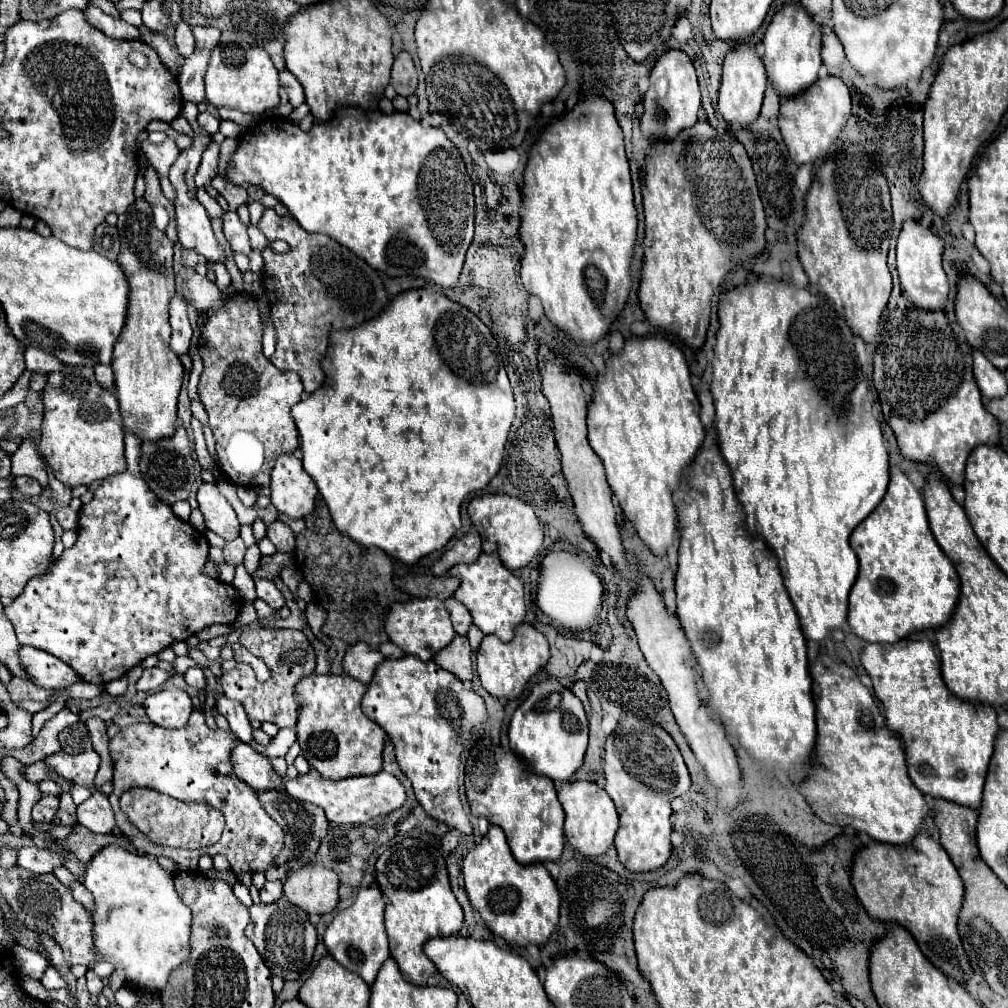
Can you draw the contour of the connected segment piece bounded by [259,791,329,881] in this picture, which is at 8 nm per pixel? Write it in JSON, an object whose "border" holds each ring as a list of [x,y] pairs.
{"border":[[[267,791],[267,793],[259,793],[259,801],[263,803],[265,811],[281,825],[283,833],[285,833],[285,847],[281,849],[281,853],[275,857],[275,861],[271,863],[271,867],[265,871],[267,881],[285,881],[285,877],[291,871],[297,871],[301,867],[305,867],[307,863],[313,861],[321,839],[325,837],[327,829],[329,829],[329,821],[325,817],[325,813],[311,805],[311,803],[303,803],[303,801],[295,801],[293,797],[289,797],[287,791]]]}

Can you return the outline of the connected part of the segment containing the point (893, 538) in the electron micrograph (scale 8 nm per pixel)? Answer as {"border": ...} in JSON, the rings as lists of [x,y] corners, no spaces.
{"border":[[[891,469],[891,481],[887,495],[883,501],[875,507],[875,511],[855,527],[851,535],[851,547],[857,553],[859,559],[859,575],[857,581],[849,593],[849,615],[847,623],[851,631],[865,639],[867,643],[899,643],[901,639],[925,631],[925,629],[939,629],[949,623],[951,615],[955,613],[961,583],[957,569],[949,561],[949,557],[941,551],[937,545],[931,529],[929,519],[925,513],[923,495],[915,489],[915,485],[909,481],[907,475],[903,475],[901,469]]]}

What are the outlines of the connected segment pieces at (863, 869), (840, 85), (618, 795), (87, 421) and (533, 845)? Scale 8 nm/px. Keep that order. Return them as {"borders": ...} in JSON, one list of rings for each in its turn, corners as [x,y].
{"borders":[[[[919,833],[915,845],[907,845],[907,849],[873,843],[855,855],[851,879],[855,893],[871,919],[905,927],[919,943],[923,955],[941,973],[965,985],[967,977],[973,975],[973,967],[957,931],[965,887],[949,855],[937,841],[927,833]]],[[[839,77],[819,79],[803,97],[791,97],[791,101],[781,101],[779,129],[789,149],[789,157],[795,165],[815,165],[829,155],[837,143],[847,119],[851,117],[851,93]]],[[[625,715],[619,731],[607,741],[603,771],[607,779],[605,791],[613,799],[621,819],[615,835],[619,861],[635,873],[663,867],[671,855],[671,801],[691,785],[675,741],[647,719]]],[[[63,367],[49,375],[47,387],[43,389],[43,427],[41,427],[41,451],[51,465],[55,477],[67,487],[89,485],[97,479],[105,479],[115,473],[123,473],[125,457],[123,457],[123,425],[119,425],[119,405],[115,401],[115,393],[103,389],[91,367]]],[[[487,733],[481,735],[481,739],[473,745],[469,753],[467,767],[465,767],[465,791],[471,805],[471,813],[475,817],[485,817],[491,825],[497,825],[505,831],[511,853],[521,865],[559,861],[565,845],[565,835],[563,835],[563,809],[561,803],[557,801],[557,791],[553,783],[547,777],[539,777],[531,773],[531,769],[527,769],[521,763],[521,759],[511,751],[493,747],[491,741],[487,739]]]]}

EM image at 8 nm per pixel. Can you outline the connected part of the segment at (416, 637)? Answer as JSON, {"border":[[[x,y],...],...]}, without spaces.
{"border":[[[411,599],[391,607],[391,617],[387,619],[387,635],[399,649],[403,649],[403,653],[415,655],[421,661],[431,661],[433,655],[445,649],[457,633],[453,631],[449,613],[441,599]]]}

